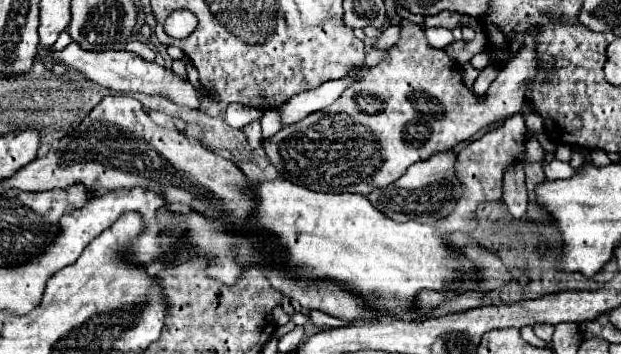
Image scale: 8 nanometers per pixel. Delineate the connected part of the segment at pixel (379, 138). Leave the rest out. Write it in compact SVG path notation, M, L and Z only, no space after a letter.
M401 20L401 36L397 44L387 50L385 60L369 68L359 82L353 82L337 98L337 102L331 104L331 108L313 112L301 122L279 130L273 138L263 142L263 148L275 168L281 172L281 178L289 178L291 182L315 192L355 192L367 196L375 188L393 184L411 164L429 160L437 152L451 150L457 144L467 142L481 128L519 114L525 102L527 78L535 74L533 62L537 62L537 52L533 50L533 42L533 34L525 34L523 48L505 68L501 68L491 84L489 96L483 102L477 102L463 84L461 72L447 52L431 48L427 44L425 32L417 24Z

